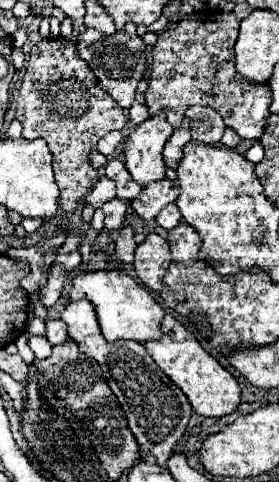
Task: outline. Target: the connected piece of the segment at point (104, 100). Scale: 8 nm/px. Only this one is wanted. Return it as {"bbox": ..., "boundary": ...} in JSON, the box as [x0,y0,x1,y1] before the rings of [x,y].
{"bbox":[16,37,128,211],"boundary":[[[62,37],[44,39],[32,47],[28,55],[28,67],[26,67],[26,73],[24,73],[20,91],[18,91],[18,99],[16,99],[16,119],[24,127],[22,131],[24,139],[32,141],[32,139],[42,137],[48,143],[50,153],[54,157],[52,165],[54,165],[56,185],[60,189],[60,209],[64,211],[74,211],[82,203],[84,195],[98,181],[100,171],[94,169],[90,163],[90,153],[96,151],[98,141],[106,133],[114,129],[122,129],[128,121],[124,109],[120,109],[120,105],[116,105],[116,101],[112,101],[108,93],[104,93],[104,87],[100,85],[100,81],[96,81],[96,75],[80,59],[80,55],[76,53],[76,43],[62,39]]]}

